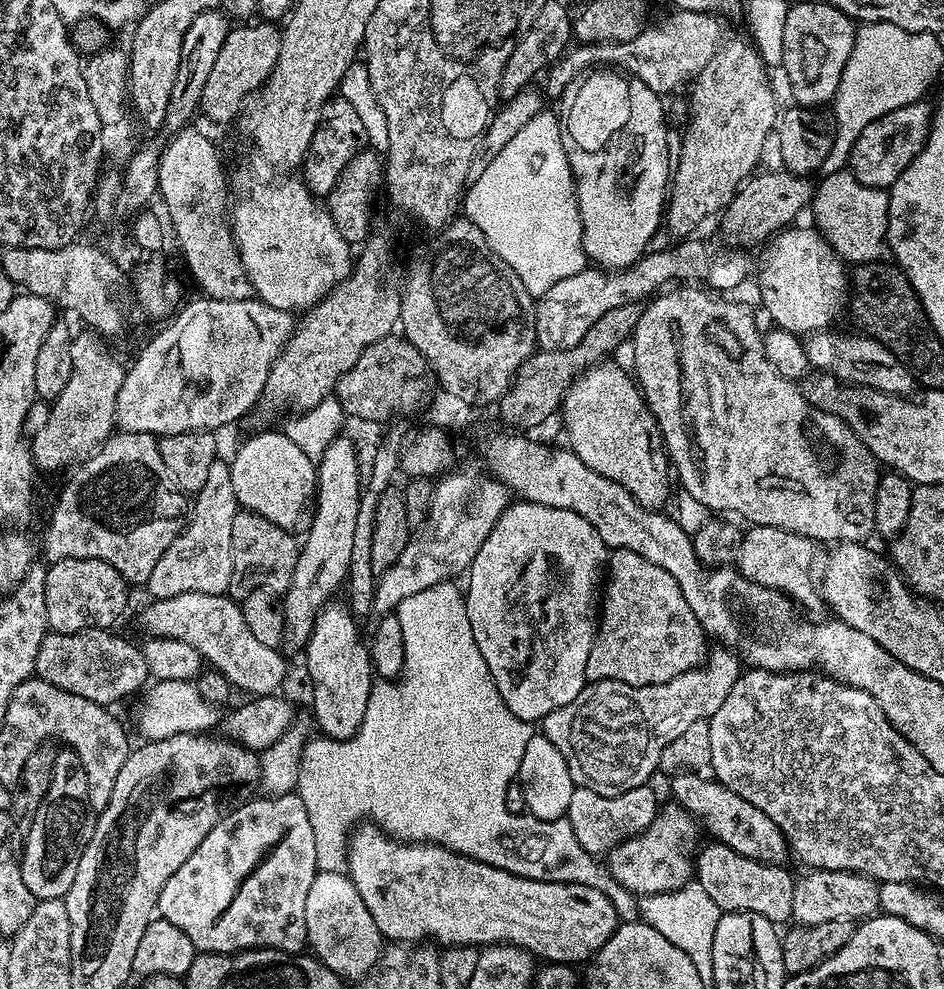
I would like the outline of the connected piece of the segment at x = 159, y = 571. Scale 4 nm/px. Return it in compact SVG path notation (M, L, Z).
M217 458L214 466L210 466L202 490L194 493L190 515L184 527L180 529L166 554L158 558L158 566L154 566L154 571L150 574L146 585L149 597L161 600L183 592L225 595L232 581L234 566L234 558L230 558L230 529L234 527L236 511L238 503L229 461Z

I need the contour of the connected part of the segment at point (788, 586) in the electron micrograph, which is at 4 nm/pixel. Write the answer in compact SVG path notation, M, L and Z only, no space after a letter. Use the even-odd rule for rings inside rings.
M753 524L744 533L744 541L738 553L738 571L767 588L778 588L791 596L797 605L812 608L821 603L817 581L812 580L812 563L816 560L817 541L782 530L778 526Z

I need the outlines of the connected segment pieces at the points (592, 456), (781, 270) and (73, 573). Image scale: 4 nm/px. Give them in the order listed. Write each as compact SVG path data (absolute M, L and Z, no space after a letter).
M612 358L602 360L600 363L583 369L573 380L572 385L566 390L564 395L564 403L562 405L562 413L564 412L564 428L568 431L567 447L578 458L582 458L582 462L586 462L586 466L590 466L590 470L594 470L602 478L610 478L610 482L618 482L618 486L622 486L632 495L635 500L641 504L643 508L653 510L663 509L664 503L668 500L668 472L670 476L670 461L668 452L664 448L664 438L660 433L659 422L656 421L654 414L648 408L647 402L644 400L644 395L641 392L640 386L634 379L633 373L615 364Z
M789 226L767 241L768 249L758 260L754 281L760 287L761 302L772 307L771 323L804 338L811 333L831 329L835 325L832 323L840 315L845 315L850 272L845 261L824 241L815 227L796 227Z
M66 558L49 563L47 569L46 618L51 631L74 634L87 628L108 630L123 614L130 585L110 562L98 558Z

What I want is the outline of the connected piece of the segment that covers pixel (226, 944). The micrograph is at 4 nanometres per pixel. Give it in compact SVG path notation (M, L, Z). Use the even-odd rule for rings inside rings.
M287 792L281 796L269 796L267 794L259 797L261 800L248 800L240 804L232 813L221 815L220 821L212 827L210 834L202 838L198 850L174 870L170 882L162 886L160 891L160 903L158 905L159 915L166 922L174 922L190 942L200 952L245 952L251 948L273 948L279 952L291 952L300 954L305 951L308 944L308 931L306 930L306 894L310 894L310 882L314 882L317 874L316 851L314 850L314 826L310 826L310 818L306 814L306 806L302 798L296 792Z

